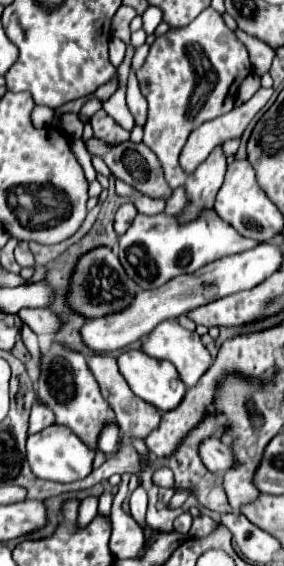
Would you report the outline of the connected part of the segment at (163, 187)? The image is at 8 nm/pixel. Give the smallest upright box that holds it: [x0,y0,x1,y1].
[86,137,172,199]

